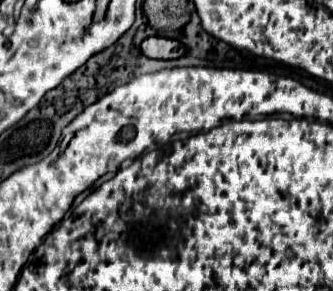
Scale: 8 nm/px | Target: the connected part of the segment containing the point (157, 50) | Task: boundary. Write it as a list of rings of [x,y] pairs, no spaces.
[[[147,37],[141,43],[141,53],[151,59],[177,59],[183,51],[185,47],[179,41],[167,37]]]

